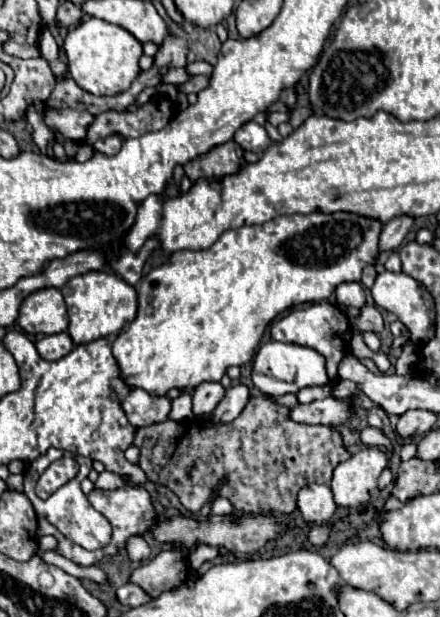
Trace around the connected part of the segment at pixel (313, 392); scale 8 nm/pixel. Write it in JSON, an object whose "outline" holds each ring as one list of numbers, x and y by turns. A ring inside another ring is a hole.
{"outline":[[326,385,326,387,306,387,306,389,298,391,296,397,298,397,300,403,312,403,316,399,328,397,330,395,330,389,332,389,332,385]]}

